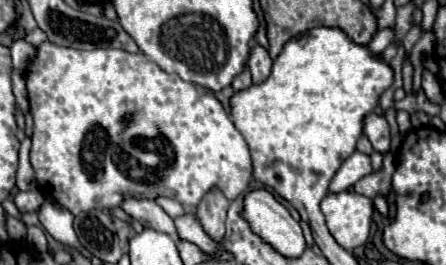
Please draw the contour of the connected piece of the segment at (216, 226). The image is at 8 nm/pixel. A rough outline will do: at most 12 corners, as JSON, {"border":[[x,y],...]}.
{"border":[[212,188],[198,204],[196,214],[204,230],[220,240],[230,202]]}

